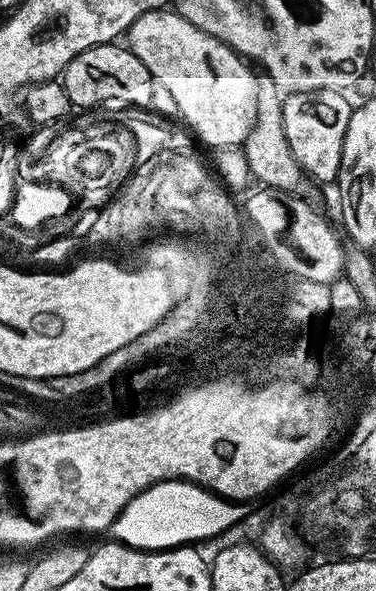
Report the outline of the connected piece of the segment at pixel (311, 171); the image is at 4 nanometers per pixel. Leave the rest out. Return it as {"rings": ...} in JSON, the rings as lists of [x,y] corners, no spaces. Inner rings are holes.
{"rings":[[[318,90],[317,92],[289,92],[282,100],[282,130],[286,130],[286,142],[290,142],[290,154],[298,162],[305,177],[317,180],[320,184],[328,184],[340,174],[340,158],[342,142],[346,138],[346,126],[352,117],[353,101],[347,100],[344,92],[334,90]]]}

